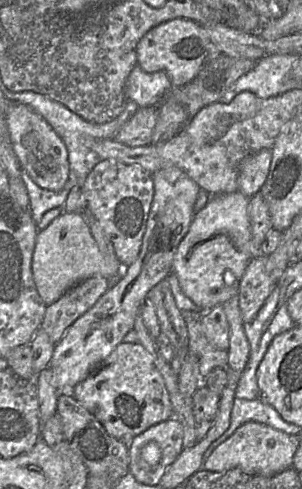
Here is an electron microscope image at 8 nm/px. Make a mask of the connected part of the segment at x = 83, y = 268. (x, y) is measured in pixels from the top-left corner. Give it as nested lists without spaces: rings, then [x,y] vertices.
[[[63,211],[37,233],[32,275],[36,289],[46,305],[56,302],[67,290],[88,278],[102,276],[117,281],[123,270],[116,255],[106,255],[99,250],[83,213]]]

